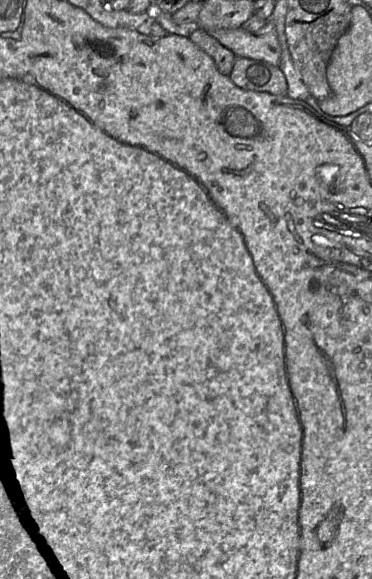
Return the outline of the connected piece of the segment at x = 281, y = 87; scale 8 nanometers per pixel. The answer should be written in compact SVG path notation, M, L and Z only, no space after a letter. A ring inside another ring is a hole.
M235 56L229 78L243 90L287 95L288 86L284 73L279 66L266 62Z

